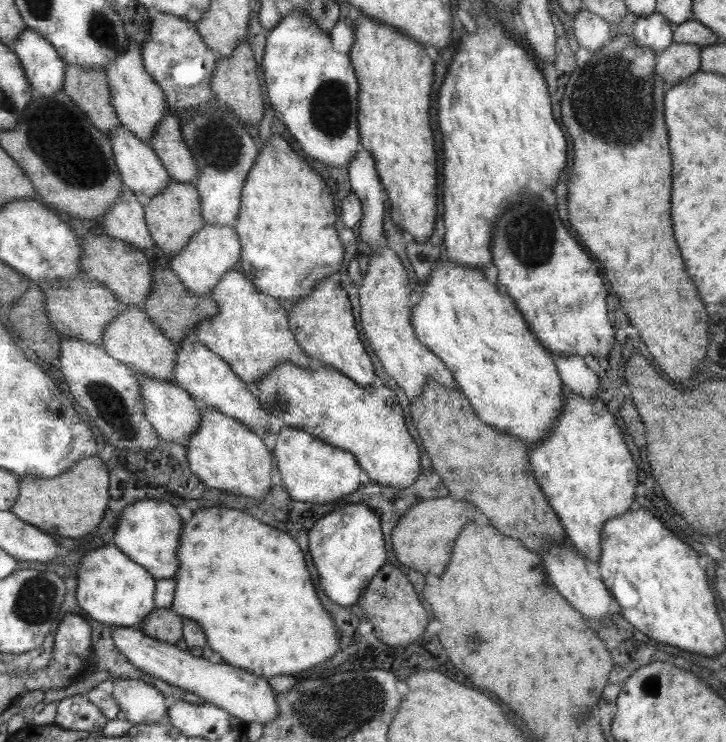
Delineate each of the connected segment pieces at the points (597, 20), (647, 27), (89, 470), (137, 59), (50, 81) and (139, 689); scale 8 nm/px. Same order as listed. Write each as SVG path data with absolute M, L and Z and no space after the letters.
M583 9L577 11L574 14L572 26L575 46L583 46L593 53L603 47L605 43L611 42L609 24L592 12Z
M657 12L636 17L636 21L629 26L637 45L645 46L653 53L660 53L673 43L673 27L664 15Z
M85 458L75 462L55 478L21 476L20 492L17 493L11 511L17 518L54 538L89 537L97 530L103 510L107 508L107 482L107 468L97 458Z
M129 42L129 46L125 47L125 53L119 53L117 57L109 61L104 73L108 76L111 103L121 127L132 131L145 143L151 142L153 133L156 132L157 125L161 122L161 117L165 116L167 102L164 100L164 92L160 85L144 69L143 55L140 53L139 45Z
M25 26L11 49L20 60L33 92L49 97L64 88L66 64L52 43L37 31Z
M111 678L111 697L119 705L119 718L133 725L160 724L166 717L165 696L143 680Z

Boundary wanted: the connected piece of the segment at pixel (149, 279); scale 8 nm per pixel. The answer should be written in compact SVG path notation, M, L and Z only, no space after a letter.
M88 233L81 237L81 251L81 274L84 274L87 280L101 283L112 290L116 299L126 306L135 305L140 308L147 302L148 294L153 290L153 274L142 252L137 252L133 246L122 240Z

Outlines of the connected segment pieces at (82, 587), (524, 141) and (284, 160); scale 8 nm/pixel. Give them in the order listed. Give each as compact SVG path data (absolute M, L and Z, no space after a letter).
M109 542L93 548L81 558L77 568L75 598L77 606L89 618L102 624L134 628L154 608L153 584L156 580L144 567Z
M485 14L473 18L473 22L475 22L475 32L473 34L471 32L461 34L461 42L459 42L457 52L453 54L453 59L447 67L445 77L439 87L439 92L437 92L437 128L439 128L439 134L441 134L441 160L443 160L443 167L441 168L441 176L443 176L443 194L441 194L443 214L441 214L441 218L443 219L445 234L443 234L442 244L447 251L447 261L471 266L474 270L482 271L484 266L492 261L491 240L493 229L497 228L497 220L500 220L505 208L511 206L511 202L519 200L519 196L523 196L523 194L539 196L539 192L543 188L547 188L547 190L553 188L557 176L565 168L567 142L565 142L565 134L561 132L561 128L555 124L555 118L551 116L551 100L549 100L549 94L547 94L543 74L539 72L535 62L529 60L529 54L521 48L519 41L509 40L505 30L501 28L501 24L495 22L495 20L489 20Z
M271 136L267 144L263 144L261 154L256 158L256 164L249 169L241 193L240 216L232 227L240 236L241 244L241 258L236 268L255 284L256 290L261 294L277 300L300 302L312 292L313 288L316 288L317 281L335 272L341 264L343 248L333 228L335 212L329 210L331 198L323 196L325 192L323 180L319 180L319 186L317 180L319 180L317 174L307 164L303 164L303 160L279 136Z

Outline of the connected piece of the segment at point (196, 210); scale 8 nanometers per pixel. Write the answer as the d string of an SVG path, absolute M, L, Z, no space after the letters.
M169 180L161 193L145 198L143 206L145 219L151 238L155 245L162 251L177 255L188 245L189 240L196 235L204 225L203 210L200 202L200 194L194 185Z

